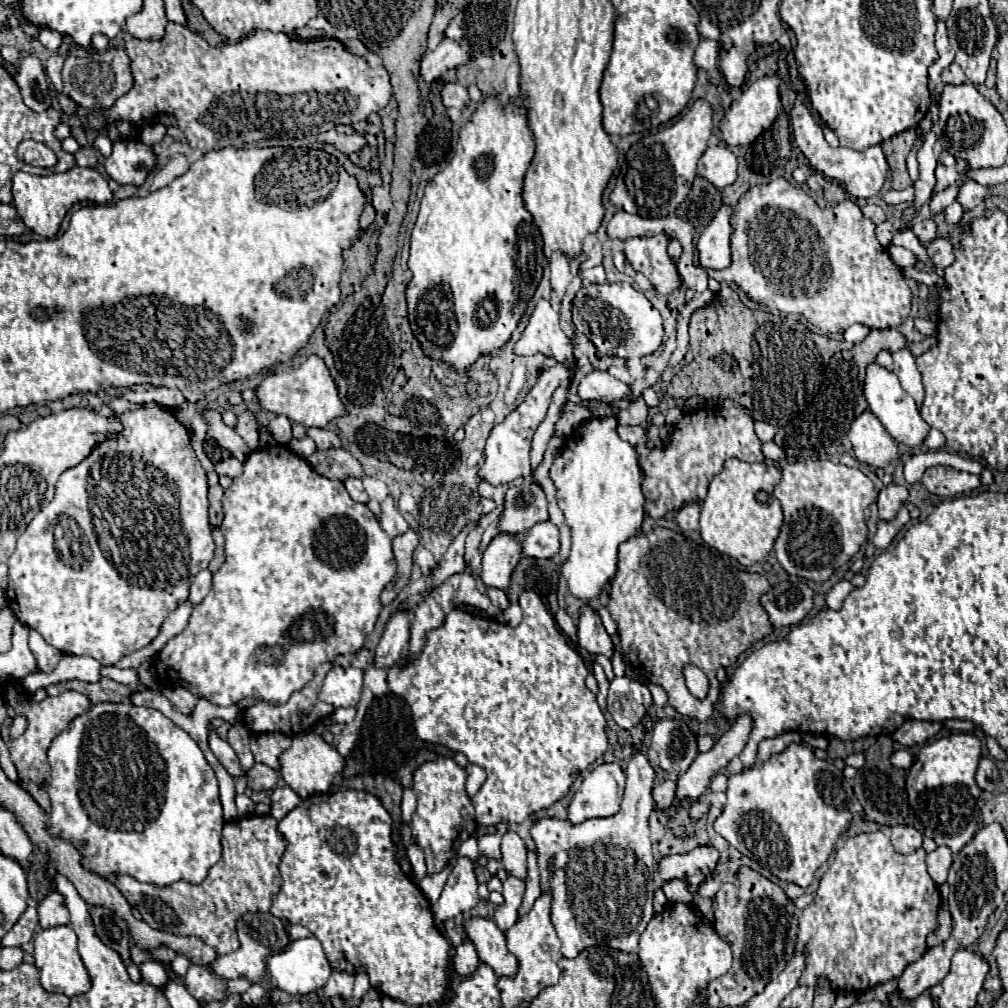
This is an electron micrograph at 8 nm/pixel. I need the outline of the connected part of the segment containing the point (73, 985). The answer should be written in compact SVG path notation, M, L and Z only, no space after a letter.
M50 927L42 929L34 937L34 963L40 971L40 985L50 993L62 993L66 997L74 997L86 993L90 989L90 975L78 955L78 939L72 927Z

